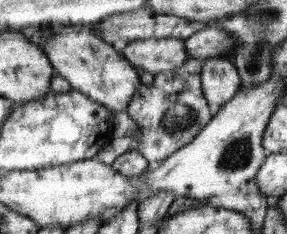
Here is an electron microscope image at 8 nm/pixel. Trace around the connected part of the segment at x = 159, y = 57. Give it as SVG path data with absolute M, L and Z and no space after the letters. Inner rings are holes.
M180 36L132 41L123 54L134 66L153 75L181 68L190 57Z

